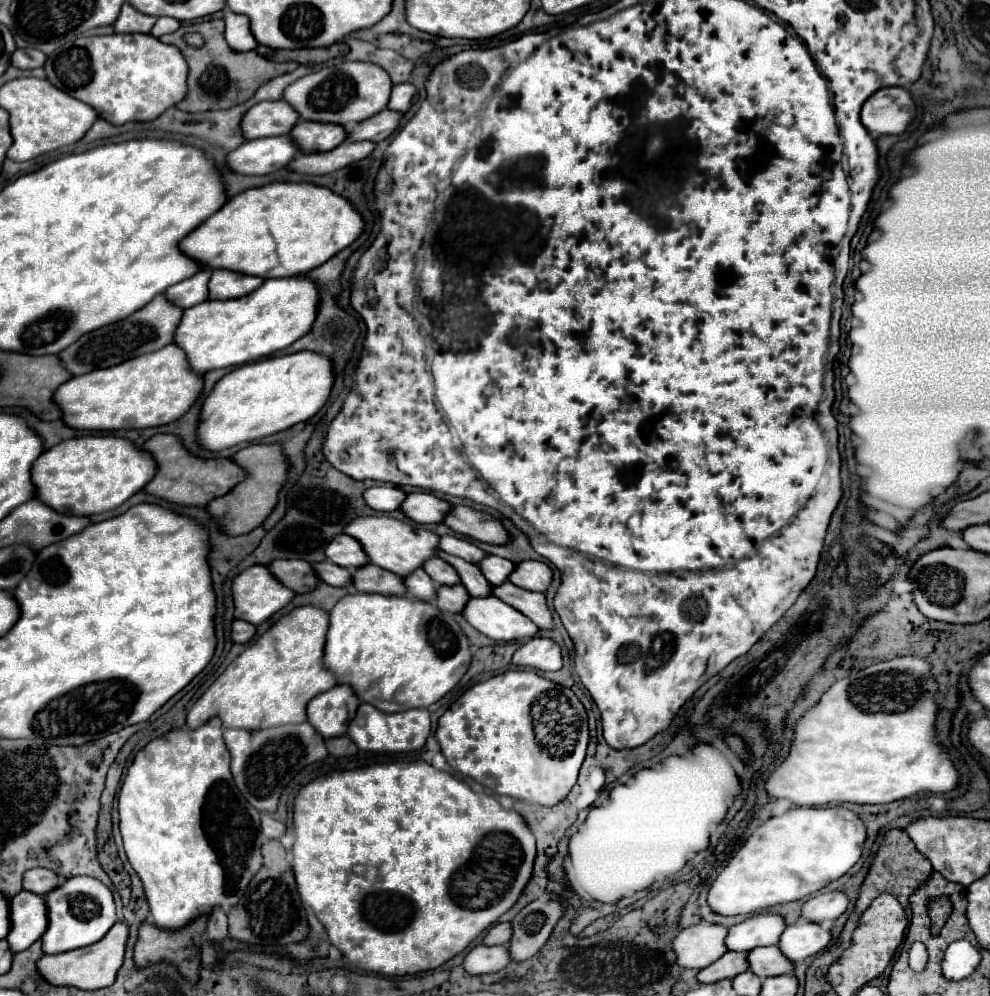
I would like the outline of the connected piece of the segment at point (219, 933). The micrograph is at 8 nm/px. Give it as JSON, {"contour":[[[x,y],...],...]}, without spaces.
{"contour":[[[215,910],[215,914],[209,916],[207,938],[213,944],[221,944],[227,938],[227,914],[223,910]]]}

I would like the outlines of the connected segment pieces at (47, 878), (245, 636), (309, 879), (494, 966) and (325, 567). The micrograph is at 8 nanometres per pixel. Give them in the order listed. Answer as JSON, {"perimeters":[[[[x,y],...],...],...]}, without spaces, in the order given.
{"perimeters":[[[[31,868],[23,876],[23,888],[45,896],[45,894],[49,894],[49,890],[55,890],[59,886],[59,880],[61,880],[61,876],[57,876],[53,870]]],[[[235,620],[233,622],[233,642],[249,642],[257,632],[257,626],[249,624],[249,622],[241,622],[241,620]]],[[[423,760],[375,764],[361,770],[331,772],[301,788],[295,800],[297,802],[293,824],[297,840],[293,844],[293,872],[299,894],[327,928],[331,944],[343,952],[351,966],[361,968],[365,972],[381,976],[407,976],[443,966],[447,960],[461,954],[475,938],[479,938],[489,926],[493,926],[519,900],[533,874],[533,862],[537,856],[535,836],[523,816],[515,810],[505,810],[495,796],[477,794],[465,782],[455,780],[449,772],[441,772]]],[[[479,944],[467,954],[463,966],[469,974],[491,974],[491,972],[503,970],[509,962],[511,958],[509,958],[507,946]]],[[[321,562],[321,564],[315,564],[315,572],[319,574],[319,578],[331,586],[337,586],[337,588],[347,588],[351,586],[353,582],[353,572],[351,570],[345,570],[333,562]]]]}

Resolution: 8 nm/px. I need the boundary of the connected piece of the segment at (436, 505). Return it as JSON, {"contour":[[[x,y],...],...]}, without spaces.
{"contour":[[[413,492],[405,498],[401,508],[405,514],[409,514],[411,520],[419,524],[439,524],[445,520],[445,514],[451,510],[451,504],[427,492]]]}

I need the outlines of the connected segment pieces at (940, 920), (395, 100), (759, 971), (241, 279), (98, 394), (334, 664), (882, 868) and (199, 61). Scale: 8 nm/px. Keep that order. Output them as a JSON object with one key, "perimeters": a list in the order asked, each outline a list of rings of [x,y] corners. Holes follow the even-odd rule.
{"perimeters":[[[[937,896],[929,900],[929,918],[931,918],[931,934],[937,934],[943,924],[947,922],[949,914],[953,910],[953,904],[947,896]]],[[[403,82],[401,86],[393,86],[391,100],[389,100],[389,108],[391,110],[407,112],[417,102],[417,98],[419,98],[417,88],[411,82]]],[[[763,946],[749,952],[749,970],[761,978],[789,974],[795,970],[795,964],[781,954],[779,946]]],[[[213,270],[209,282],[209,300],[229,300],[251,294],[261,286],[259,276],[247,276],[233,270]]],[[[167,344],[161,350],[131,358],[111,368],[75,376],[61,384],[55,400],[63,410],[67,426],[77,430],[129,430],[163,426],[181,418],[203,394],[203,374],[189,374],[185,354]]],[[[347,594],[329,612],[329,630],[323,650],[323,666],[333,672],[337,684],[353,688],[361,702],[377,706],[387,714],[409,708],[427,708],[443,698],[467,672],[471,648],[467,636],[451,614],[425,602],[409,602],[405,596],[381,594]]],[[[889,830],[889,832],[885,834],[885,840],[883,840],[883,844],[881,844],[881,848],[879,848],[875,860],[873,860],[873,866],[871,866],[871,870],[869,870],[869,874],[867,874],[867,878],[865,878],[865,884],[863,884],[863,888],[861,888],[861,892],[859,892],[859,900],[857,900],[857,904],[855,904],[855,910],[851,912],[851,916],[849,916],[847,924],[845,924],[845,928],[853,928],[853,930],[855,930],[855,926],[857,926],[857,922],[859,922],[861,914],[869,908],[869,902],[873,902],[873,898],[877,898],[877,896],[883,894],[883,892],[893,894],[895,898],[899,898],[901,906],[907,908],[907,898],[909,898],[909,894],[911,894],[915,888],[919,888],[919,886],[929,878],[931,872],[933,872],[931,862],[929,862],[919,850],[915,850],[915,846],[913,846],[911,838],[905,834],[905,830]]],[[[207,20],[207,22],[199,22],[199,24],[185,24],[179,30],[175,30],[173,34],[161,36],[159,38],[165,44],[173,44],[181,50],[181,54],[187,60],[189,66],[189,76],[187,76],[187,98],[181,100],[181,104],[177,104],[179,110],[183,112],[207,112],[207,110],[223,110],[223,108],[231,108],[235,104],[241,104],[245,100],[249,100],[253,96],[253,92],[263,86],[265,82],[269,82],[271,78],[291,72],[295,70],[299,64],[295,62],[271,62],[263,56],[259,56],[255,50],[251,52],[237,52],[231,50],[229,44],[225,42],[223,36],[223,20]],[[187,32],[199,32],[205,38],[205,46],[203,48],[191,48],[183,42],[183,34]]]]}

